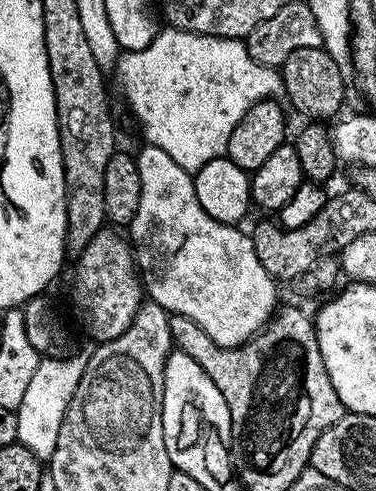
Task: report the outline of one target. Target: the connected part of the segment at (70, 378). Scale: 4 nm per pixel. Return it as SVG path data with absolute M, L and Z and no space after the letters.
M82 351L78 355L43 358L34 371L29 386L25 390L25 398L16 410L18 419L17 442L24 445L42 463L51 462L54 448L57 446L58 429L65 417L66 407L77 390L78 381L82 377L88 362L88 353Z

